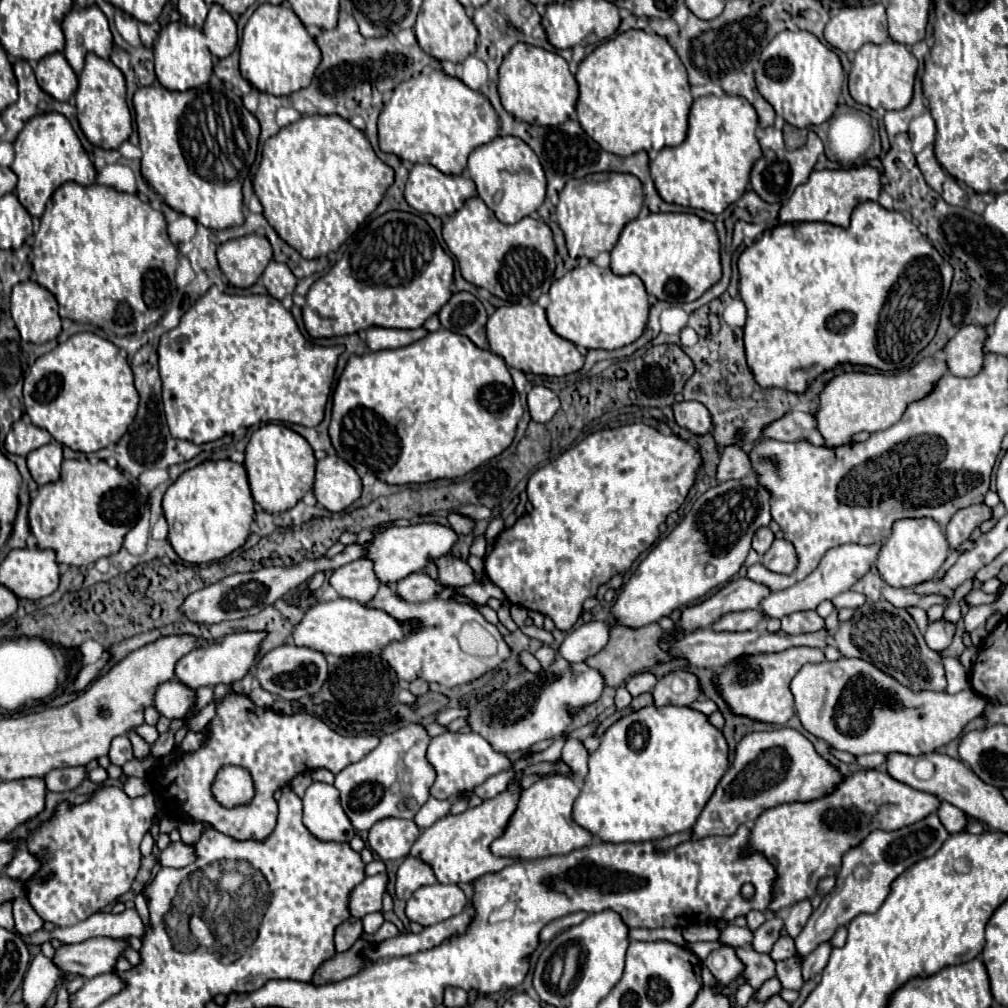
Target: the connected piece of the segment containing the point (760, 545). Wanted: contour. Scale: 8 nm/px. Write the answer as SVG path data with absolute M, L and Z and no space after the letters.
M759 528L753 536L753 548L757 550L757 554L767 552L767 548L773 544L773 532L769 528Z

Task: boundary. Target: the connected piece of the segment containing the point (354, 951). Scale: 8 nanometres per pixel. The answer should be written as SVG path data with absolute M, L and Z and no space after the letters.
M357 940L347 952L337 952L333 958L325 960L313 974L313 978L309 980L315 986L321 984L329 984L329 982L339 982L347 976L353 976L355 972L359 972L359 968L363 968L363 960L359 960L359 948L363 948L363 940Z

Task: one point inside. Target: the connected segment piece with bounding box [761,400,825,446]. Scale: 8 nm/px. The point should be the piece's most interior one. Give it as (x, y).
(798, 423)

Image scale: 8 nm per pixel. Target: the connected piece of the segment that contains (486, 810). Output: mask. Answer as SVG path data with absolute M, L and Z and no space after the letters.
M511 784L507 792L499 794L493 800L485 800L477 808L469 808L457 816L447 814L445 818L437 820L433 826L425 828L417 836L409 856L429 864L439 884L471 882L487 872L499 872L499 868L513 864L515 860L503 860L499 856L493 856L489 844L491 840L495 840L495 836L499 836L499 832L503 832L503 824L507 824L507 816L511 816L511 808L515 808L515 800L519 800L519 792L521 786Z

